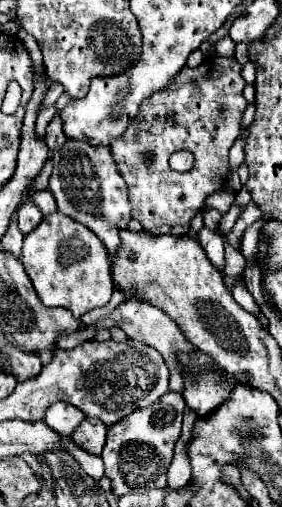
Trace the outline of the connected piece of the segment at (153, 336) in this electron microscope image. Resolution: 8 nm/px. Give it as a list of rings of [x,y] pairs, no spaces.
[[[131,298],[123,304],[119,304],[107,318],[95,322],[95,324],[89,324],[85,326],[85,330],[77,330],[77,334],[61,334],[57,338],[57,348],[61,350],[71,350],[83,342],[89,342],[89,340],[95,340],[95,334],[99,330],[111,330],[111,328],[121,328],[131,340],[139,340],[139,342],[145,342],[147,346],[155,348],[157,352],[161,352],[161,356],[165,358],[169,370],[171,370],[171,380],[169,380],[169,390],[173,392],[183,392],[183,368],[181,364],[177,362],[175,354],[177,352],[185,352],[185,350],[191,350],[195,348],[191,342],[187,342],[187,338],[181,334],[181,330],[175,326],[175,322],[171,322],[171,318],[167,314],[163,314],[163,310],[159,310],[157,306],[151,306],[147,302],[139,302],[137,298]]]

